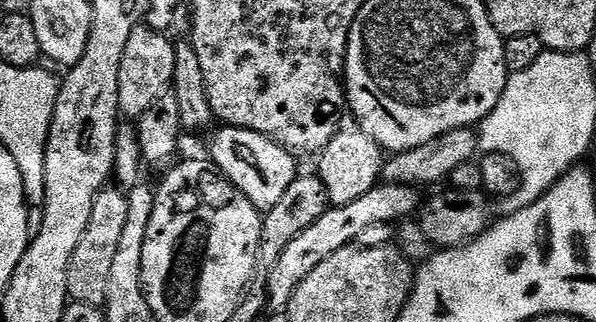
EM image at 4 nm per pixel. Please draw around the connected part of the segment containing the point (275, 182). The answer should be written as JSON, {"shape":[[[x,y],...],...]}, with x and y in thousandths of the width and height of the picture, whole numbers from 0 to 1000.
{"shape":[[[366,398],[354,413],[356,450],[349,460],[351,478],[347,475],[361,531],[384,559],[440,665],[451,658],[460,627],[468,627],[473,602],[480,602],[480,578],[487,578],[487,565],[497,559],[498,488],[473,450],[461,447],[450,422],[433,416],[418,398]]]}

